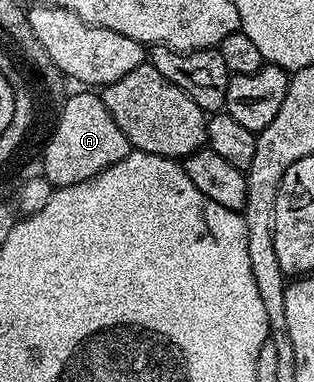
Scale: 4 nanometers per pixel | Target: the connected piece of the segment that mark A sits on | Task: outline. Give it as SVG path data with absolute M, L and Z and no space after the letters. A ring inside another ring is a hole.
M78 90L68 95L66 103L61 105L58 121L54 124L54 133L42 152L41 175L54 188L72 186L76 182L84 182L100 170L120 162L131 152L128 138L116 126L112 114L104 106L101 95L94 90Z

